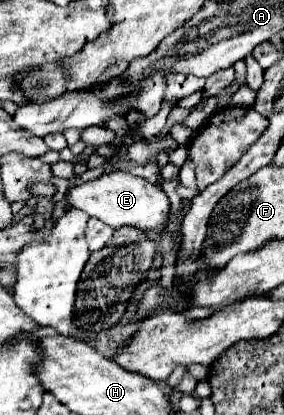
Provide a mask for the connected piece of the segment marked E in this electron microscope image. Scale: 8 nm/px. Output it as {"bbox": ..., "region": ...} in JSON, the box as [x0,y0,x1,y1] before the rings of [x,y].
{"bbox":[66,168,170,232],"region":[[[118,168],[102,174],[96,180],[70,186],[66,192],[66,204],[68,204],[68,208],[78,208],[78,210],[86,212],[88,216],[94,216],[94,218],[106,222],[112,228],[138,226],[144,232],[150,232],[150,230],[158,228],[160,224],[164,224],[170,214],[170,200],[160,186],[150,184],[148,180],[122,172]]]}

